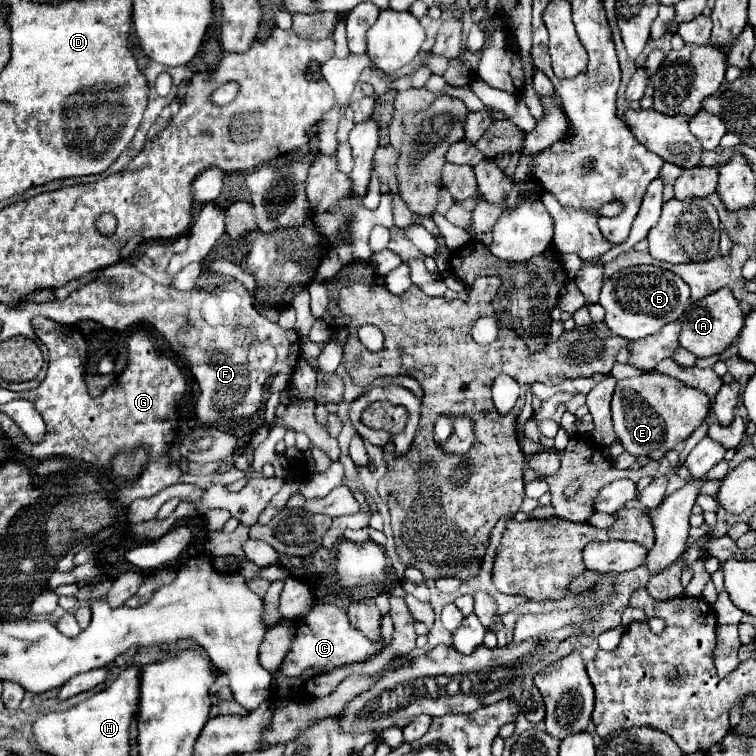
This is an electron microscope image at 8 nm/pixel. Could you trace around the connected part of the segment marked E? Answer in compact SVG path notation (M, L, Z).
M650 372L626 382L618 382L612 398L614 430L632 456L644 456L652 460L664 458L676 444L684 442L708 416L710 398L704 392L682 384L678 378Z

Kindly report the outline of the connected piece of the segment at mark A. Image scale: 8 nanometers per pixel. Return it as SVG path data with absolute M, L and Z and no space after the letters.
M720 288L718 292L712 292L710 296L688 304L684 314L680 316L680 322L682 322L680 344L686 350L690 350L696 358L708 358L714 354L722 354L738 338L744 326L744 312L734 300L730 288Z

